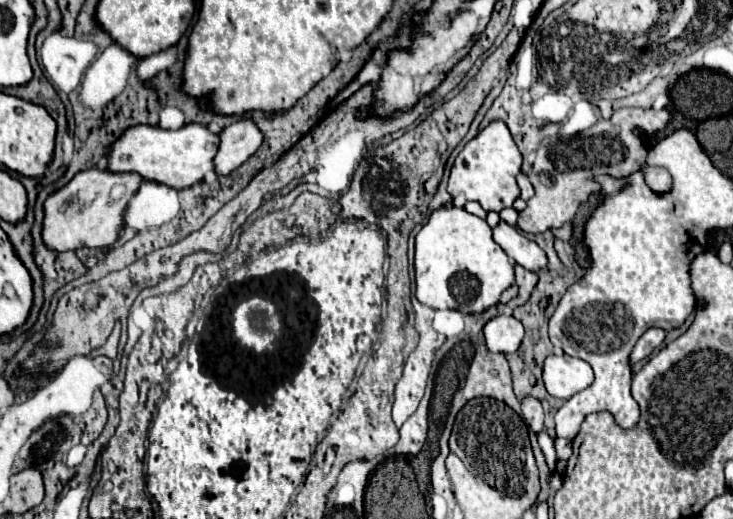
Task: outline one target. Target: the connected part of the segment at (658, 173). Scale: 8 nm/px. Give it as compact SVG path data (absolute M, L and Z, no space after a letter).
M649 168L645 174L645 180L655 192L667 192L671 188L671 176L663 168Z

